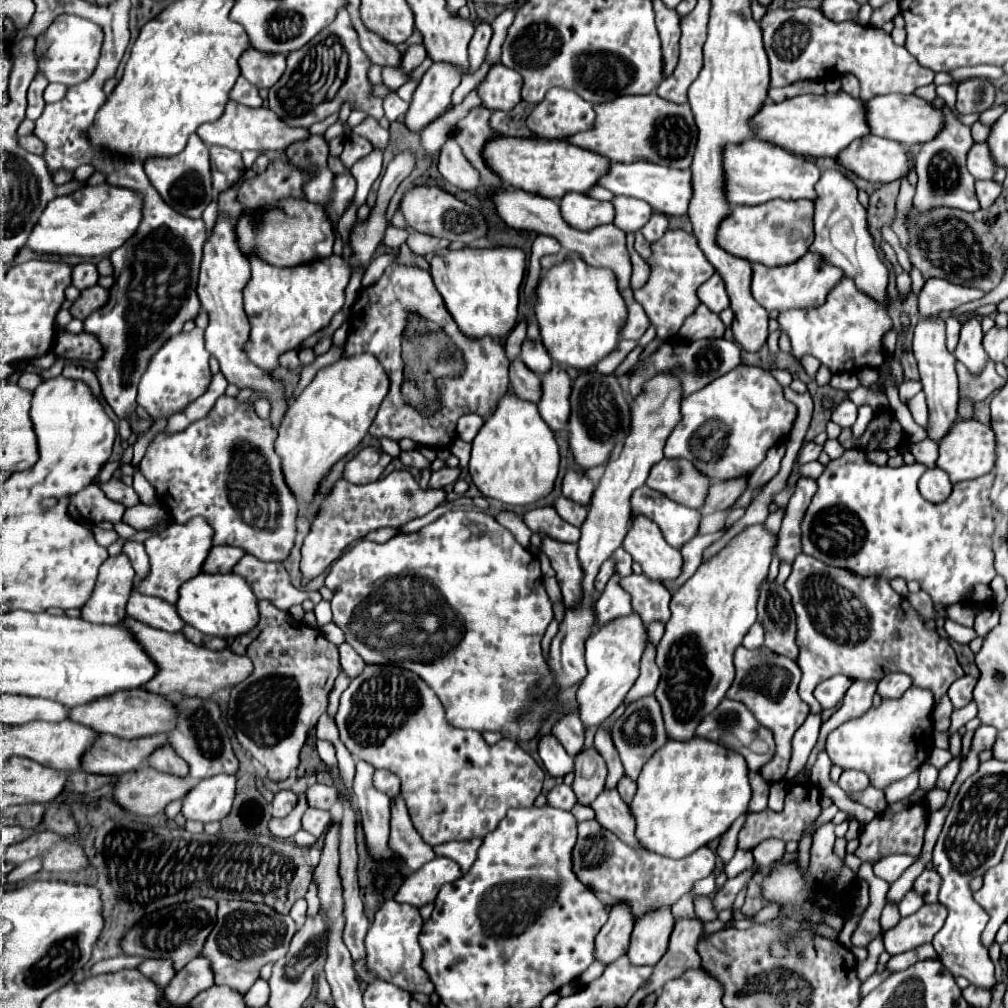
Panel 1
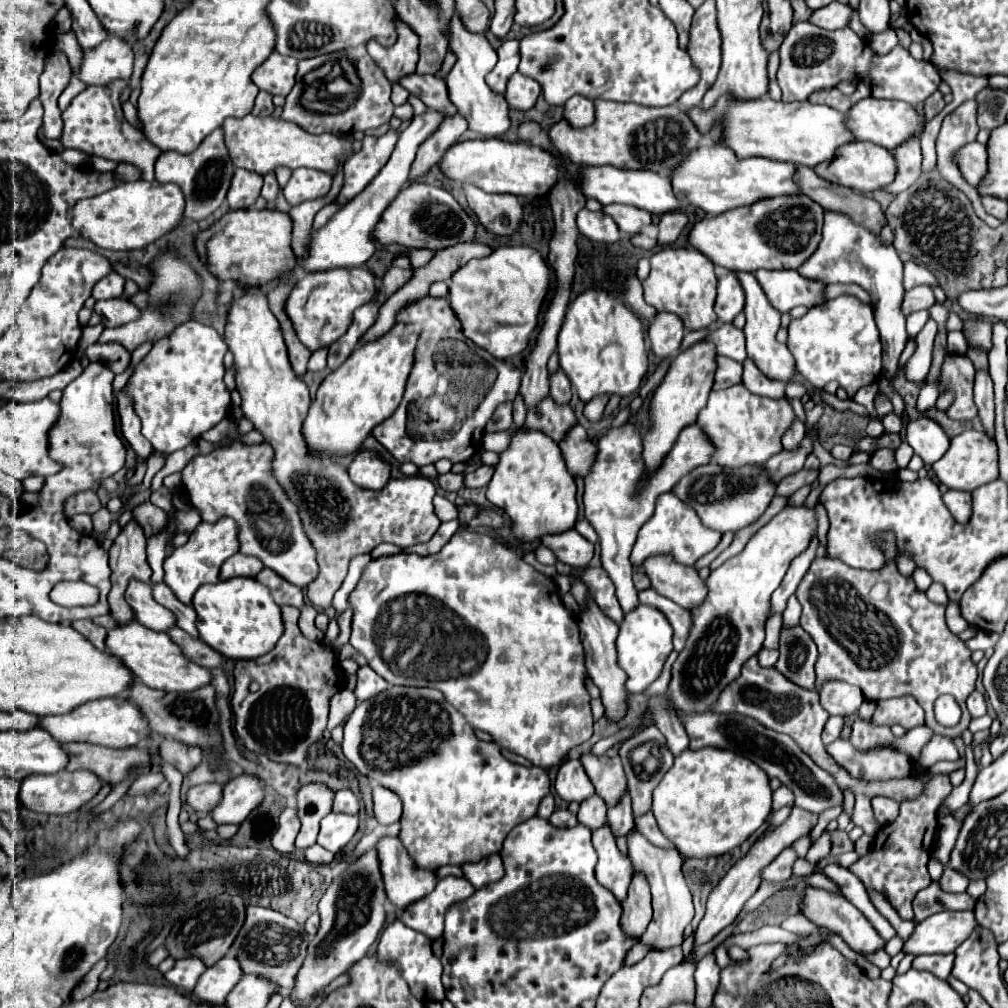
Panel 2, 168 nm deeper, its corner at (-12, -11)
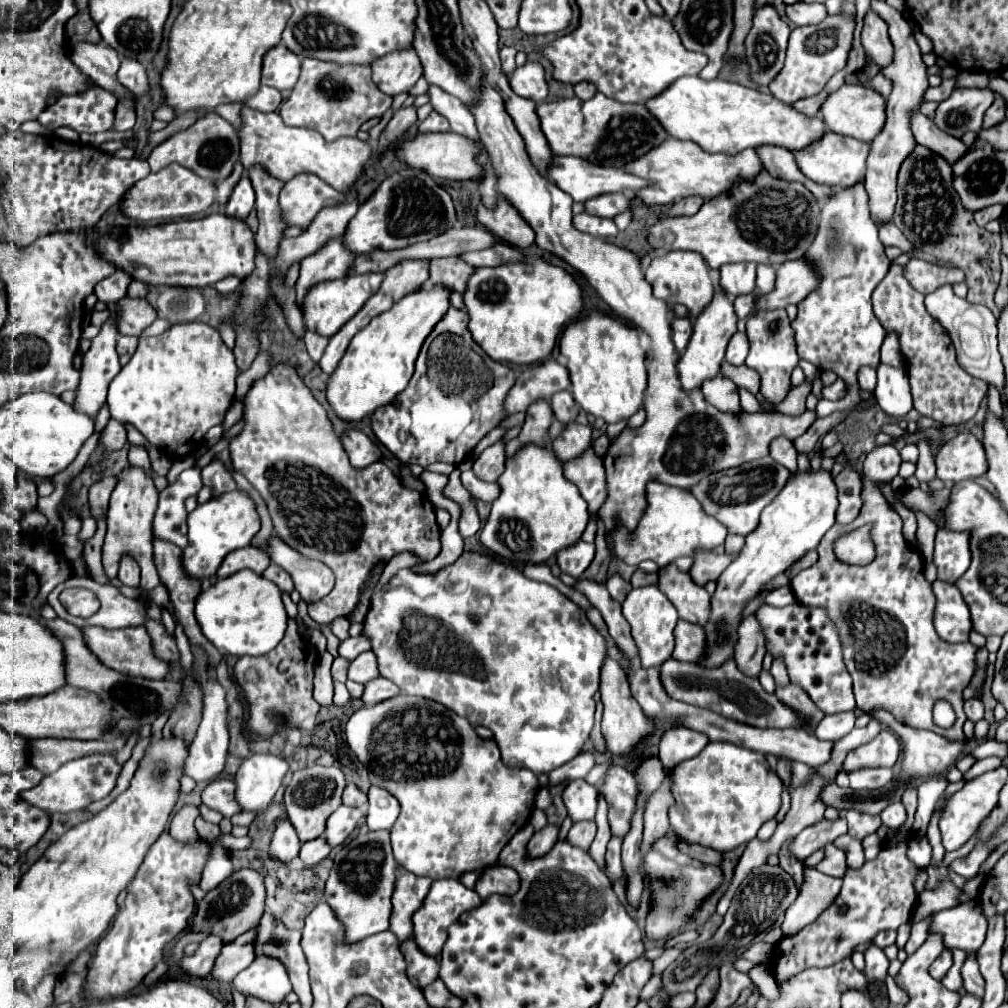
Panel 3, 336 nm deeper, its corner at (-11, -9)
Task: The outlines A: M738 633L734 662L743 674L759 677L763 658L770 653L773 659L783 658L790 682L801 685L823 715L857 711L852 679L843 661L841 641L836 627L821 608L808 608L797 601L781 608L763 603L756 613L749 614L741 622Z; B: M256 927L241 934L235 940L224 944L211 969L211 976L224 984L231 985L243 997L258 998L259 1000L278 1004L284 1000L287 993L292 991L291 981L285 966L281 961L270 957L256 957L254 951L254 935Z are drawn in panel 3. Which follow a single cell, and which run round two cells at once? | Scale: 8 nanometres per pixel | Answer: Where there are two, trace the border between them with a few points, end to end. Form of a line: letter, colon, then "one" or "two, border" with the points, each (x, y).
A: two, border (756, 613), (756, 617), (767, 637), (765, 644), (766, 652)
B: two, border (255, 956), (251, 963), (232, 980), (231, 985)

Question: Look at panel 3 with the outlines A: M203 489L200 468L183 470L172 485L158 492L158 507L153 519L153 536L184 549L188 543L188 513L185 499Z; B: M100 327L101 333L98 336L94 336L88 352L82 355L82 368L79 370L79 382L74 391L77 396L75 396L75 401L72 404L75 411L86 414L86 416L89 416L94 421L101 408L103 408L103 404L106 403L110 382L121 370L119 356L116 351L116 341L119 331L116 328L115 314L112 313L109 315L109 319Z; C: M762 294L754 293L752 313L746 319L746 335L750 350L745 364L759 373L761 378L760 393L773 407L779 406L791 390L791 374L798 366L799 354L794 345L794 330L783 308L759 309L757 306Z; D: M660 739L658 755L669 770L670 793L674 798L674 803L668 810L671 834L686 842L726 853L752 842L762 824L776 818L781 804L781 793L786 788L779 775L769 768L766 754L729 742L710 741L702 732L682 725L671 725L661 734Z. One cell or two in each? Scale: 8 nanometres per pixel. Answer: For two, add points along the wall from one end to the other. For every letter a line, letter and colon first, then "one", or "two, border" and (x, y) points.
A: one
B: one
C: one
D: two, border (710, 741), (698, 753), (677, 763), (669, 770)

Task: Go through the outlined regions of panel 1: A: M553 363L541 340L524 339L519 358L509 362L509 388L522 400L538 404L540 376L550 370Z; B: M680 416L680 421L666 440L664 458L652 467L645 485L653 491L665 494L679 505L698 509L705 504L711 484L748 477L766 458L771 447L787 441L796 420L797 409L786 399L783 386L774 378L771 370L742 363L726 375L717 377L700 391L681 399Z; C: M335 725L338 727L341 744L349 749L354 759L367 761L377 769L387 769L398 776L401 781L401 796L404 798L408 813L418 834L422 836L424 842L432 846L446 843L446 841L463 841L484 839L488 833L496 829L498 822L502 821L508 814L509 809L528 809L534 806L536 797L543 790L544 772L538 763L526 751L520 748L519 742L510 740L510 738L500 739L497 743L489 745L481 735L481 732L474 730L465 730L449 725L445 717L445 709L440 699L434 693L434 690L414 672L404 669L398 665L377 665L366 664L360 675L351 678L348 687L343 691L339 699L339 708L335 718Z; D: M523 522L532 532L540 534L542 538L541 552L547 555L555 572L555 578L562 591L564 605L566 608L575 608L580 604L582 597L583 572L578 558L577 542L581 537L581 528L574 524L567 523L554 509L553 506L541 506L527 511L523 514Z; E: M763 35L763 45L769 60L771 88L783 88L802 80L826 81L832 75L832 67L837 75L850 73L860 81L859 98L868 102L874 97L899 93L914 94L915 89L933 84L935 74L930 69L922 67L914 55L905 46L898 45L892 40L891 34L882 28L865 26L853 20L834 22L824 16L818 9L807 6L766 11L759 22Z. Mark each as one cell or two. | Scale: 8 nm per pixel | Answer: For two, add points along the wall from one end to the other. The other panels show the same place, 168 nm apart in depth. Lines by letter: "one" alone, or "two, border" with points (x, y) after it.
A: two, border (519, 357), (528, 368), (539, 376)
B: two, border (664, 458), (683, 457), (687, 459), (710, 484)
C: one
D: two, border (538, 533), (543, 531), (555, 539), (576, 544)
E: one

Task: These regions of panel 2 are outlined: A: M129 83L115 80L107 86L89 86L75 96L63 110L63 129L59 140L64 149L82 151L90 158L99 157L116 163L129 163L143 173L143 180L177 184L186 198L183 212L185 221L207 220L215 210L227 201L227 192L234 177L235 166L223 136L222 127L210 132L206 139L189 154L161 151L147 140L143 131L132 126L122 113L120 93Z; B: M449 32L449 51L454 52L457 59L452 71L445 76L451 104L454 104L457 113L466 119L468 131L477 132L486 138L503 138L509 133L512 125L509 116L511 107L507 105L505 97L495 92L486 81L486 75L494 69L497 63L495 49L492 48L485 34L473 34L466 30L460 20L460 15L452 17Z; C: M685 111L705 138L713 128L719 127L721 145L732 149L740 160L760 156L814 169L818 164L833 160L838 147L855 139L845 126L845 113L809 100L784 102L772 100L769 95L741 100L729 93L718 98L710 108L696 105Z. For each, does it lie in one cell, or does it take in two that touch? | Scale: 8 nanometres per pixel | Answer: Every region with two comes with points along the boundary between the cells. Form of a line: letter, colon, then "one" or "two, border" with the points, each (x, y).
A: two, border (161, 151), (153, 163), (153, 175), (155, 178)
B: one
C: one

